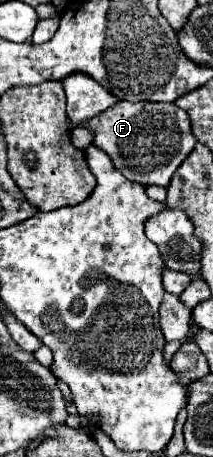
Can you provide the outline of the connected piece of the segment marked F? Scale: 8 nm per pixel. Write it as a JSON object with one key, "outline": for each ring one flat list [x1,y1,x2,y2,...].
{"outline":[[119,101,89,123,83,123,83,127,89,127,95,133,93,145,103,149,127,179,141,185,167,187,177,167,185,161,197,143,191,133,187,113,175,103]]}

